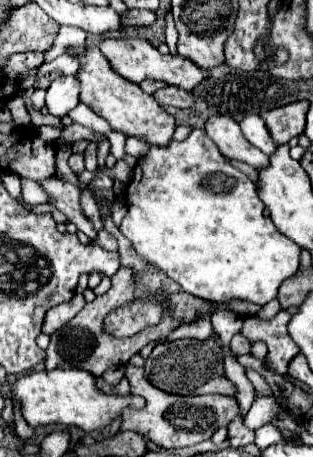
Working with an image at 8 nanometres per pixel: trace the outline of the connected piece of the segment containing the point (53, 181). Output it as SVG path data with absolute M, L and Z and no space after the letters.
M50 176L42 182L44 190L50 194L50 204L54 208L58 208L62 214L66 214L68 222L76 224L78 230L82 230L86 236L90 236L92 240L96 238L96 228L94 224L84 216L82 206L80 206L80 188L74 184L64 184L64 180L60 180L58 176Z

